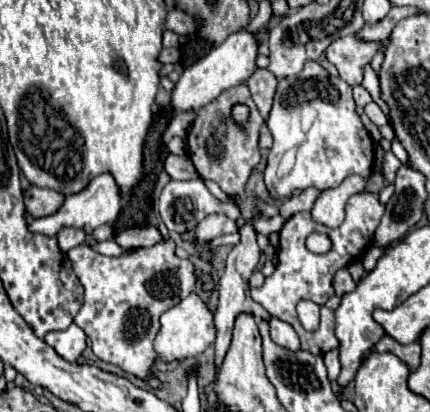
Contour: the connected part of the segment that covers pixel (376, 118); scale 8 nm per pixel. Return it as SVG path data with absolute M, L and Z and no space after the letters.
M368 103L364 111L366 111L366 115L368 115L368 117L378 125L378 127L382 127L382 125L386 125L386 123L388 123L386 115L382 113L382 109L380 109L376 103Z

